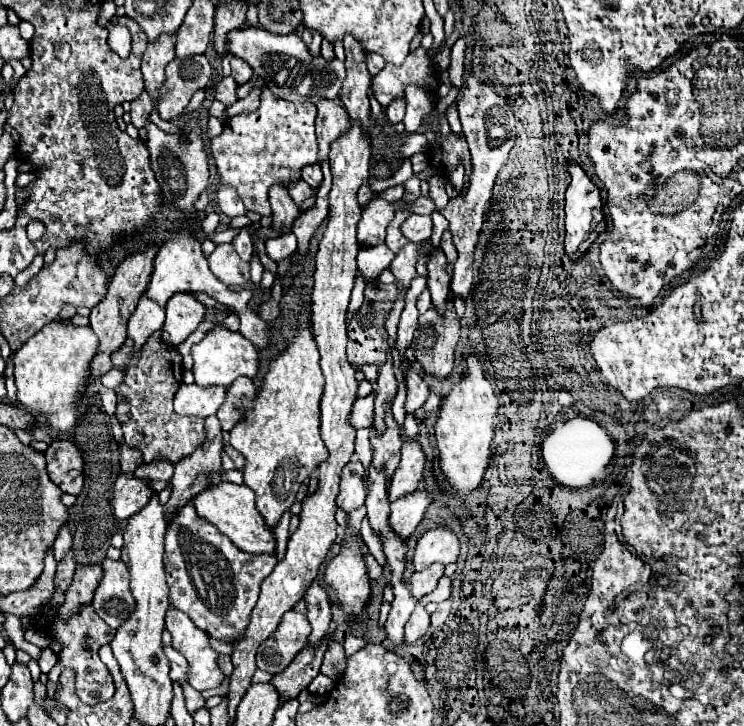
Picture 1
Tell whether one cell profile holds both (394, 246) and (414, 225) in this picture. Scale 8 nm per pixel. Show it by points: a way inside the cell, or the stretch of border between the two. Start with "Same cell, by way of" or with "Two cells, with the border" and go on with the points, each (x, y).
Two cells, with the border (410, 243), (410, 240), (401, 232), (400, 225), (402, 224), (402, 221), (404, 219), (407, 219), (407, 216), (411, 213)

